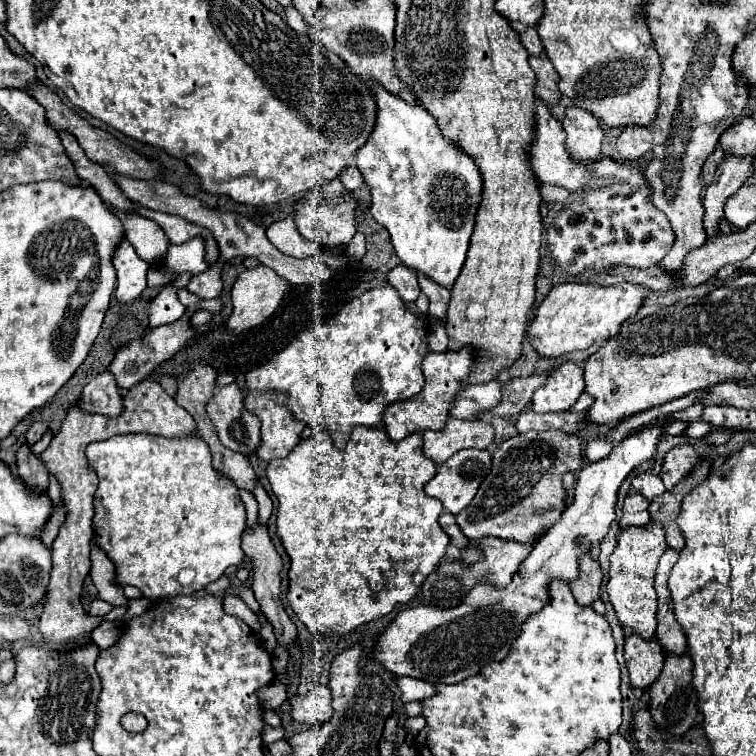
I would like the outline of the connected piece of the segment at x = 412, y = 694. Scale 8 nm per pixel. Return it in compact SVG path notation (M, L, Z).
M398 677L398 685L400 685L400 691L402 691L402 701L404 703L422 701L422 699L438 693L432 683L422 681L422 679L414 679L414 677Z

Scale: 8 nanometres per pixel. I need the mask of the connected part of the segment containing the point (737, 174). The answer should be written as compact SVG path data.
M726 155L724 161L718 165L714 183L706 189L706 195L702 199L704 229L710 239L720 233L720 221L724 221L724 201L742 187L752 171L752 157L738 159L734 155Z

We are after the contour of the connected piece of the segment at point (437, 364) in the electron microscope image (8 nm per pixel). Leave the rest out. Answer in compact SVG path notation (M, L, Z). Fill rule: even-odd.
M462 347L460 351L426 355L422 363L422 371L426 375L426 387L422 387L420 395L414 395L414 399L406 399L406 403L392 403L390 409L386 409L386 415L382 417L384 429L390 435L390 439L398 441L414 431L426 431L426 429L438 431L446 425L452 403L456 395L464 389L464 379L470 375L472 365L476 363L474 353L476 353L474 347Z

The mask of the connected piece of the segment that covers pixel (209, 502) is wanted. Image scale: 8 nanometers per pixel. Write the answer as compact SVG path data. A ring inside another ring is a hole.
M148 433L114 435L90 443L86 457L100 479L94 493L94 531L98 533L98 545L116 567L118 585L134 585L152 601L192 595L200 587L216 581L228 567L244 561L240 547L240 537L246 529L244 503L238 495L238 487L212 467L210 449L200 437L168 439Z

